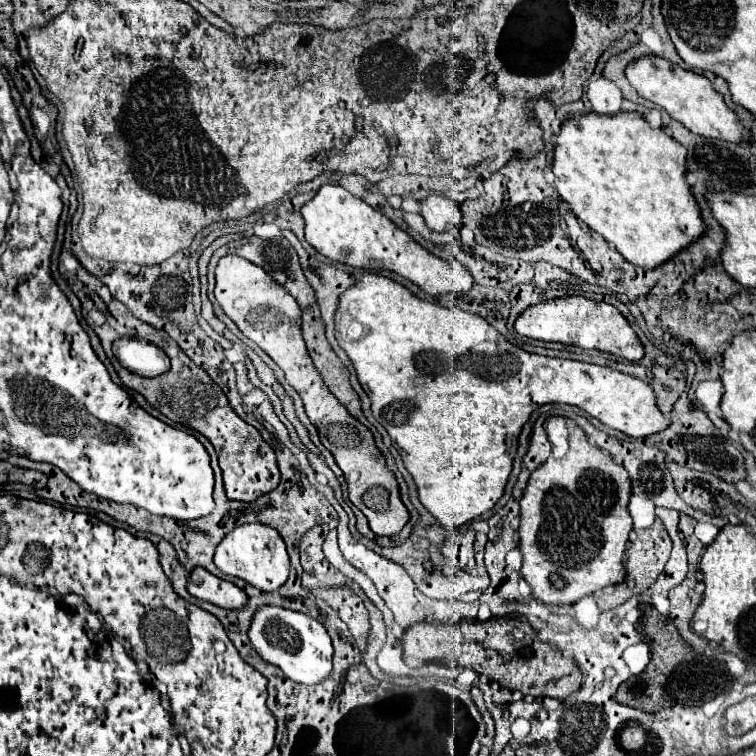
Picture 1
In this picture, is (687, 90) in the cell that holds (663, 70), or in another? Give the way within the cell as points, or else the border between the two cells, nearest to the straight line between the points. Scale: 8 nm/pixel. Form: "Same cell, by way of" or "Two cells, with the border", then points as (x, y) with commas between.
Same cell, by way of (674, 82)

